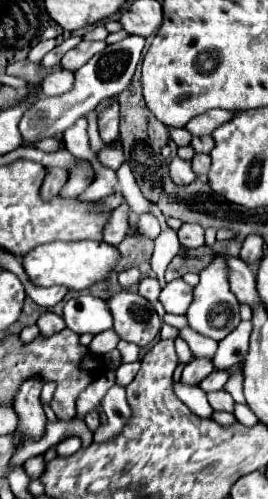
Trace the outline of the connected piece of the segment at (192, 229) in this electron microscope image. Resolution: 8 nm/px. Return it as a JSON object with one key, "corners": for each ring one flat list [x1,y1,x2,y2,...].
{"corners":[[183,224,179,230,177,230,177,236,179,236,179,242,183,248,201,248,203,246,203,228,197,226,197,224]]}

